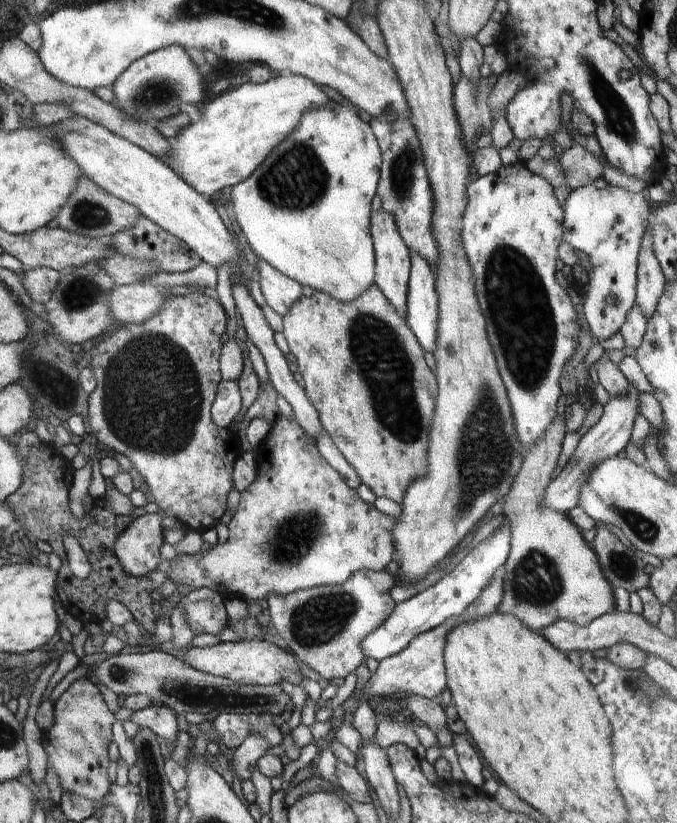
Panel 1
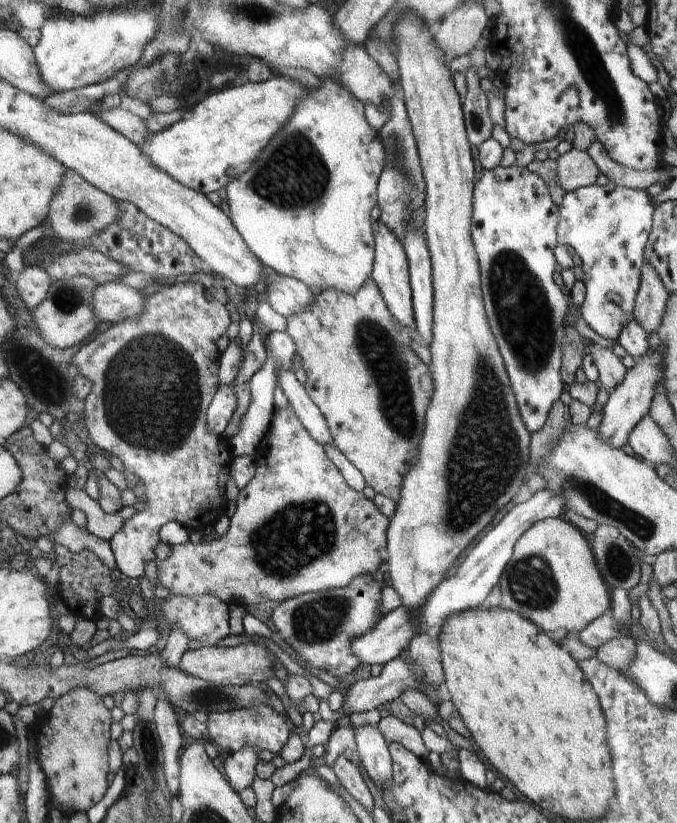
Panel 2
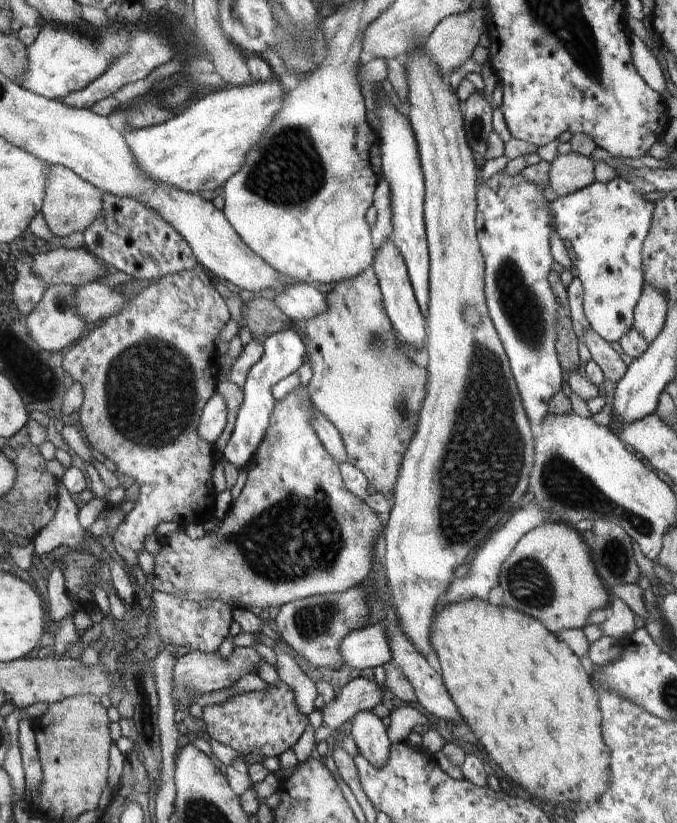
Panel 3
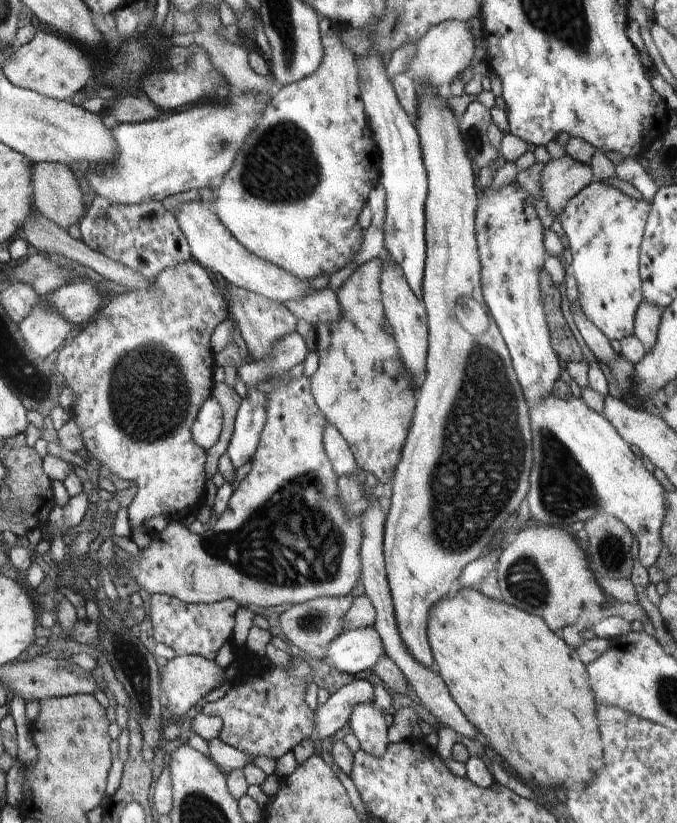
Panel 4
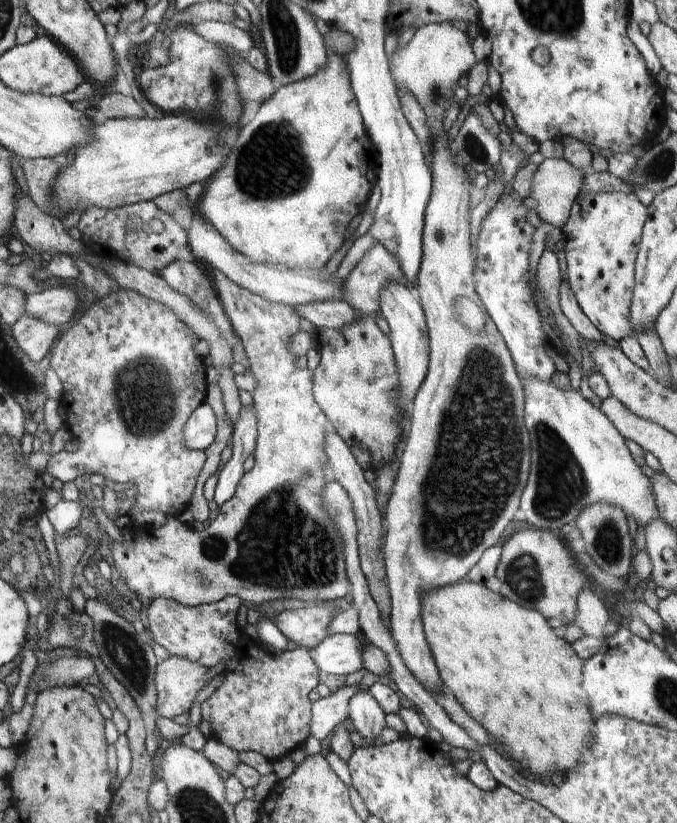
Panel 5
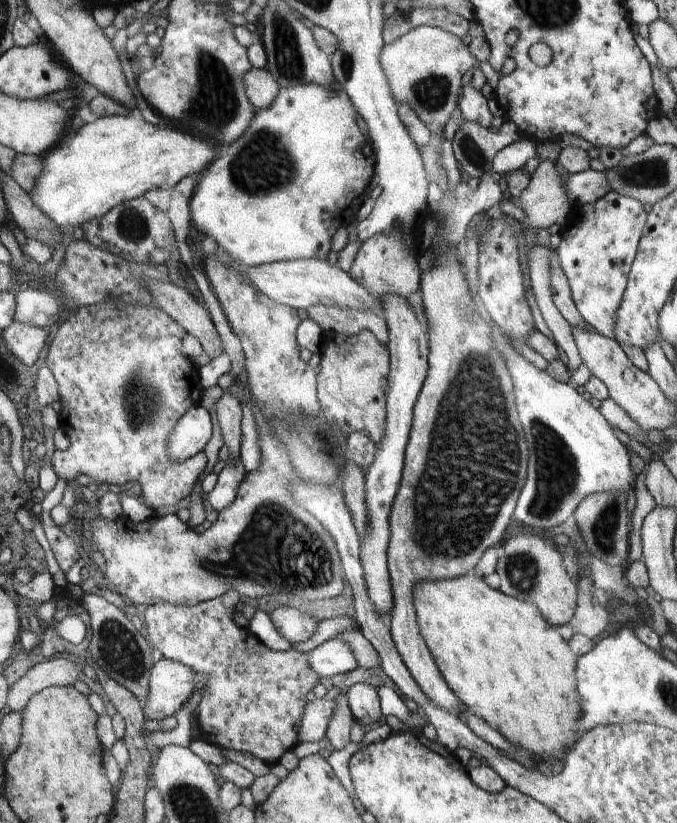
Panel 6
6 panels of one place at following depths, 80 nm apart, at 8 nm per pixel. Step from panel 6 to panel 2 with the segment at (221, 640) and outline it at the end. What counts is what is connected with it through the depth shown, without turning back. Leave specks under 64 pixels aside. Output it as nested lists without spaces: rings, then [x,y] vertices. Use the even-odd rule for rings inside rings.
[[[172,594],[162,604],[162,610],[170,629],[182,629],[188,640],[199,640],[204,647],[217,646],[219,640],[233,633],[228,622],[228,604],[216,595],[187,597]],[[264,705],[251,709],[244,708],[208,714],[206,726],[214,744],[232,753],[246,747],[252,747],[257,753],[262,750],[270,750],[276,754],[286,744],[288,734],[294,726],[289,717],[285,720],[271,706]]]

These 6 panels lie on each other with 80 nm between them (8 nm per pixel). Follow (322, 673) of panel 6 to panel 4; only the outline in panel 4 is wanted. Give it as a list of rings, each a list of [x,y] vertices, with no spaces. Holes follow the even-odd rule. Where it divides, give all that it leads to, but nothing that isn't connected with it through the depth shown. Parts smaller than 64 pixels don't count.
[[[370,626],[343,631],[326,646],[326,658],[322,661],[342,674],[372,669],[382,656],[387,655],[378,632]]]

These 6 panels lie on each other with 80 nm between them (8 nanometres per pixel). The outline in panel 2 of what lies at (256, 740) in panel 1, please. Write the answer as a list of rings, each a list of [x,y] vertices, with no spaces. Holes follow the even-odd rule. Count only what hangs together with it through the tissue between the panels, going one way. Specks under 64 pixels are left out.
[[[246,747],[241,751],[230,752],[225,758],[225,771],[228,783],[239,793],[253,783],[255,766],[258,764],[258,753],[252,747]]]

